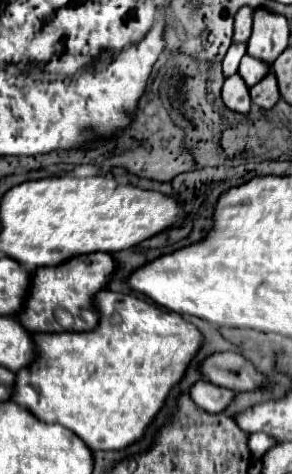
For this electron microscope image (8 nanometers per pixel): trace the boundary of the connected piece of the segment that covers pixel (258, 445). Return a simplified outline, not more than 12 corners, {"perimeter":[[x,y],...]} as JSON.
{"perimeter":[[265,433],[249,435],[248,446],[261,458],[275,444]]}

